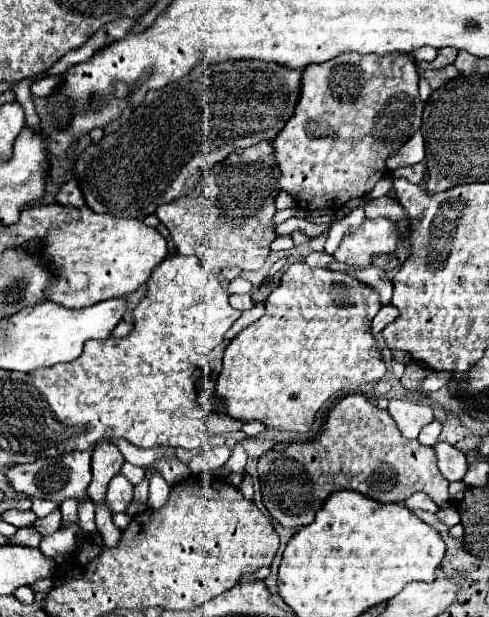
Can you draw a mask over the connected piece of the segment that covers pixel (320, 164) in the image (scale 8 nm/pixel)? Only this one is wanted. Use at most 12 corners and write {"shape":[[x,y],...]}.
{"shape":[[408,54],[302,76],[272,142],[308,212],[368,194],[422,124]]}

